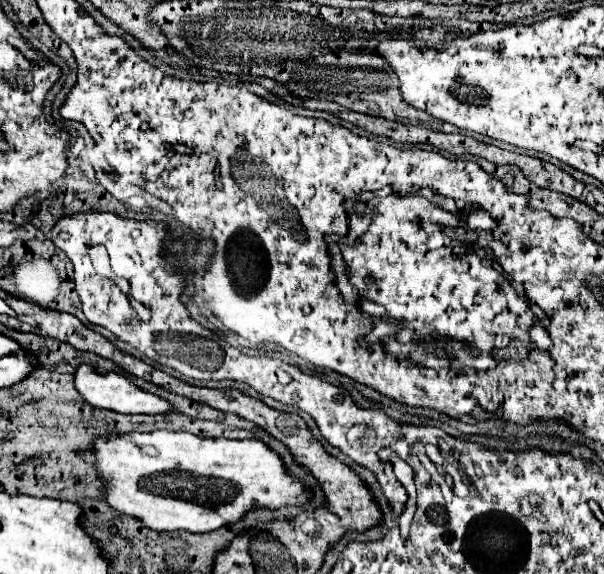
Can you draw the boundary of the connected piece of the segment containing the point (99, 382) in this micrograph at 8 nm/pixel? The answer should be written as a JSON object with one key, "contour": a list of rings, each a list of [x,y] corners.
{"contour":[[[82,364],[82,366],[76,368],[76,372],[72,376],[74,376],[74,388],[76,388],[76,392],[88,404],[92,404],[96,408],[114,410],[114,412],[120,412],[120,414],[164,414],[164,412],[172,410],[172,406],[166,400],[154,396],[152,392],[140,390],[132,382],[128,382],[122,374],[114,374],[114,372],[100,374],[96,368],[92,368],[88,364]]]}

